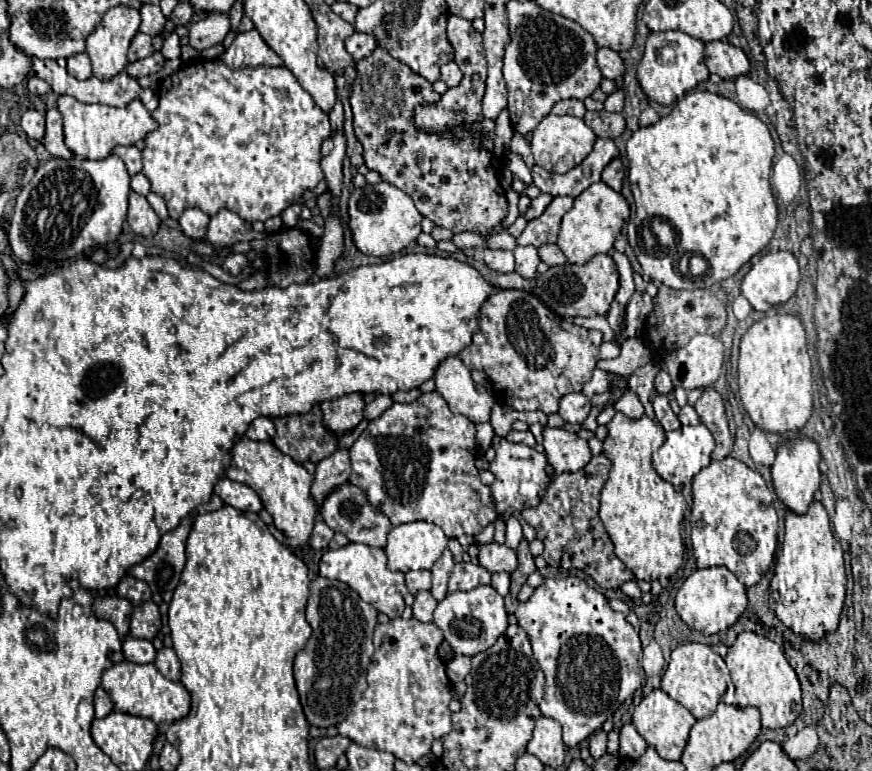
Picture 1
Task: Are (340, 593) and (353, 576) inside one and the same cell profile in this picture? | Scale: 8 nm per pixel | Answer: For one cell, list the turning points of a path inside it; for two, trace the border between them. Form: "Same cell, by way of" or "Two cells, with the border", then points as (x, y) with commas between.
Two cells, with the border (319, 576), (325, 576), (327, 579), (336, 579), (346, 583), (351, 589), (357, 591), (363, 601), (374, 605), (379, 613)

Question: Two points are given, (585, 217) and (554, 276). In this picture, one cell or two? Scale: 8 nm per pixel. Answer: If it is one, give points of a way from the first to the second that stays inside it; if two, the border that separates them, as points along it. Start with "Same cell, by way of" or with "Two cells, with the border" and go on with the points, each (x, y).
Two cells, with the border (568, 262), (577, 265), (584, 265), (585, 263), (587, 263), (587, 261), (589, 261), (589, 259), (592, 259), (595, 255), (608, 254)

